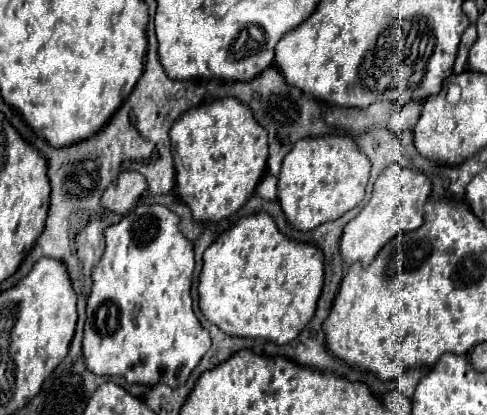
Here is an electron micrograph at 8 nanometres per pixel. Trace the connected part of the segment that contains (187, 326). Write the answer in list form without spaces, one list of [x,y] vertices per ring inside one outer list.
[[[140,204],[138,208],[130,210],[118,224],[108,226],[106,232],[104,232],[104,236],[106,236],[106,248],[104,248],[102,258],[92,268],[92,286],[90,286],[88,308],[86,308],[88,318],[86,318],[84,340],[82,340],[82,356],[84,356],[86,368],[92,374],[96,374],[96,376],[102,376],[102,374],[122,376],[122,378],[126,378],[128,384],[146,384],[146,386],[166,384],[170,388],[182,386],[188,380],[190,372],[200,362],[200,358],[208,352],[208,348],[210,348],[210,334],[208,334],[206,328],[202,328],[202,324],[198,322],[198,318],[194,316],[194,310],[192,310],[190,288],[192,288],[192,274],[194,274],[194,252],[192,252],[192,244],[178,230],[178,216],[172,210],[168,210],[166,206],[162,206],[162,204],[154,204],[154,206]]]

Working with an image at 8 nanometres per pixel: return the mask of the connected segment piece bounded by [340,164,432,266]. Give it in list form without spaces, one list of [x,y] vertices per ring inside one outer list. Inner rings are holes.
[[[396,164],[388,166],[376,180],[370,202],[358,212],[356,218],[352,218],[344,226],[344,232],[340,236],[340,256],[344,264],[360,262],[362,266],[368,266],[390,238],[420,228],[422,206],[428,200],[428,188],[432,188],[432,184],[428,184],[428,176],[424,176],[422,172]]]

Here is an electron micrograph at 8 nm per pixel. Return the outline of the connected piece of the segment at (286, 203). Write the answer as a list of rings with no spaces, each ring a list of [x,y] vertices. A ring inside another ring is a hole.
[[[324,136],[300,140],[282,162],[278,176],[278,200],[288,226],[312,230],[324,222],[336,220],[364,198],[370,174],[370,160],[348,136]]]

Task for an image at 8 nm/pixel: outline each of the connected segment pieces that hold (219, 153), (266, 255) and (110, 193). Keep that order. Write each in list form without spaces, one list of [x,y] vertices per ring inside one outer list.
[[[222,98],[192,108],[192,112],[176,120],[170,130],[170,140],[176,188],[192,210],[194,222],[218,222],[236,214],[266,172],[266,132],[256,124],[248,106],[240,104],[236,98]]]
[[[256,212],[252,216],[246,216],[242,220],[238,220],[238,224],[234,228],[230,228],[228,232],[224,232],[214,244],[210,244],[204,252],[204,266],[200,272],[200,280],[198,280],[198,296],[200,296],[200,310],[202,314],[216,324],[218,328],[222,328],[224,332],[228,332],[230,336],[244,336],[244,338],[264,338],[270,340],[274,344],[288,344],[290,340],[294,340],[300,330],[314,318],[316,312],[316,302],[320,296],[324,284],[324,258],[320,256],[320,252],[316,252],[316,248],[312,248],[312,244],[302,244],[302,242],[294,242],[290,238],[286,238],[274,224],[274,220],[266,214],[266,212]]]
[[[122,172],[104,192],[102,206],[116,214],[126,214],[146,192],[146,178],[138,172]]]

